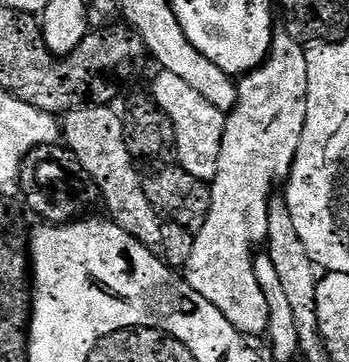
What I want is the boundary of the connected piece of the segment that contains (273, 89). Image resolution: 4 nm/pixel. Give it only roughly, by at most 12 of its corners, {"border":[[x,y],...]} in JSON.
{"border":[[286,31],[224,119],[206,223],[182,273],[240,333],[268,203],[306,127],[306,49]]}

